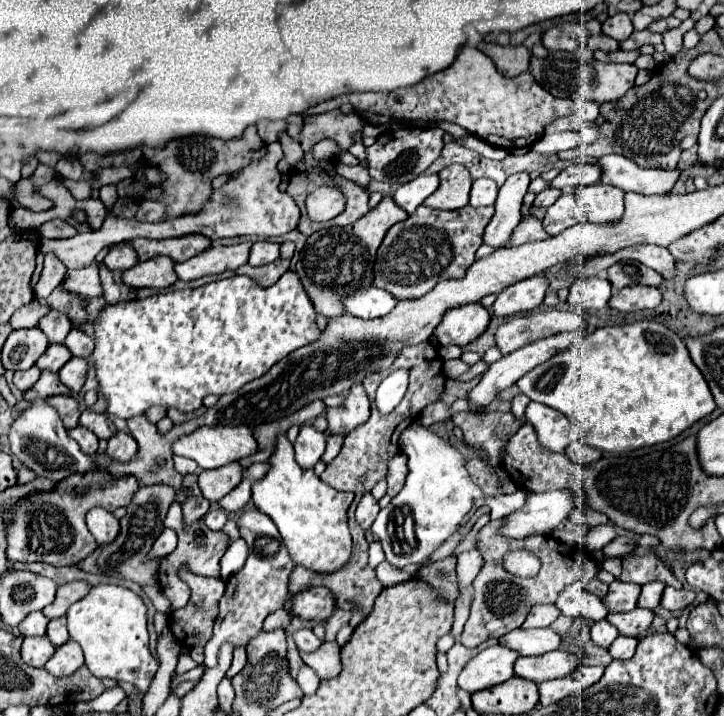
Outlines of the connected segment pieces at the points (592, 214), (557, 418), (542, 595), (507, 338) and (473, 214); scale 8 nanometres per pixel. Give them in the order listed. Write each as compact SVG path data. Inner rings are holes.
M582 185L574 193L576 224L580 223L616 223L624 215L624 191L612 185Z
M530 403L526 407L526 419L534 425L538 443L544 449L562 453L570 445L570 421L560 411L542 403Z
M504 517L490 521L480 529L480 535L478 535L478 551L482 553L486 563L478 573L478 577L474 579L474 601L470 607L470 617L464 625L464 633L460 635L460 641L466 647L478 647L490 637L502 637L518 629L524 623L530 607L540 603L556 603L560 591L564 591L566 585L572 585L576 579L584 575L582 565L588 561L584 551L574 551L562 541L556 541L544 535L530 535L526 539L508 539L498 533L502 527L502 521ZM516 549L530 551L542 561L542 567L536 577L522 579L504 569L504 553L516 551Z
M540 311L514 317L500 325L496 331L496 345L504 356L538 339L578 329L584 329L584 321L574 311Z
M420 205L414 215L390 227L376 257L374 285L390 291L396 299L418 299L434 289L438 281L460 279L476 261L482 231L494 215L494 206L466 205L456 211L438 211ZM408 265L408 271L406 271Z

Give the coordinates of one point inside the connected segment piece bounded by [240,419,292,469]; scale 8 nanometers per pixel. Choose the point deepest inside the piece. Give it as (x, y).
(266, 435)

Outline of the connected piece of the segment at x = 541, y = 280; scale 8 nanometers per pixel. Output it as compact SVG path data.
M544 275L518 281L498 295L498 299L492 305L492 313L496 317L512 317L516 313L534 311L542 303L546 289L548 281Z

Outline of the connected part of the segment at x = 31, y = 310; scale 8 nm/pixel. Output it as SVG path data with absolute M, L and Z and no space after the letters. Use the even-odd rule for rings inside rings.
M32 301L24 307L20 307L12 317L10 317L10 325L12 329L24 329L24 327L36 327L40 317L46 315L46 307L40 305L38 301Z

